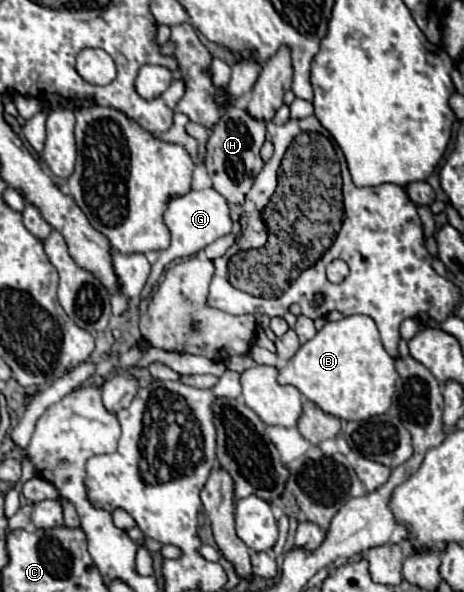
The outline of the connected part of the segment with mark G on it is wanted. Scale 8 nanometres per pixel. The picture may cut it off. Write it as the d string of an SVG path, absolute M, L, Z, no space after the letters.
M202 189L202 191L188 191L186 195L172 197L168 203L168 209L164 213L164 221L172 233L170 247L164 249L174 259L178 257L190 257L204 247L208 247L212 241L228 235L232 231L232 219L228 213L226 199L216 189Z

